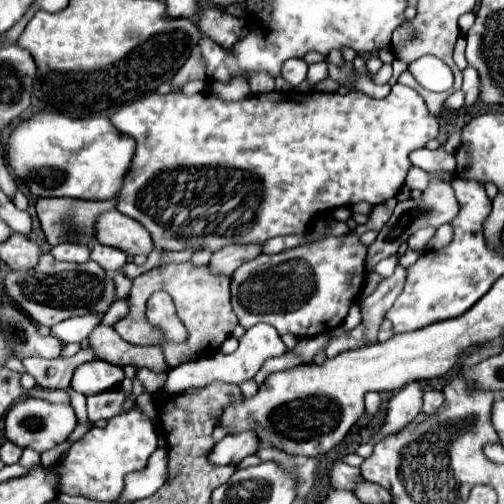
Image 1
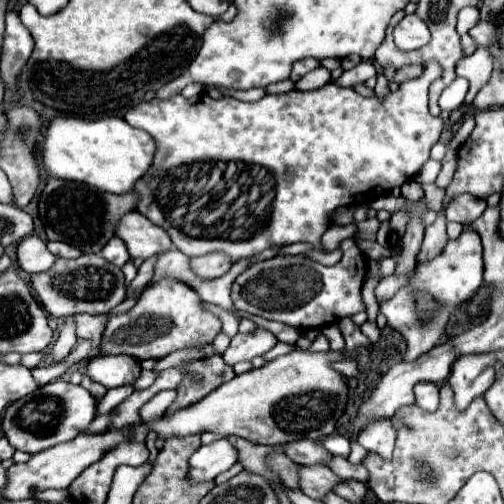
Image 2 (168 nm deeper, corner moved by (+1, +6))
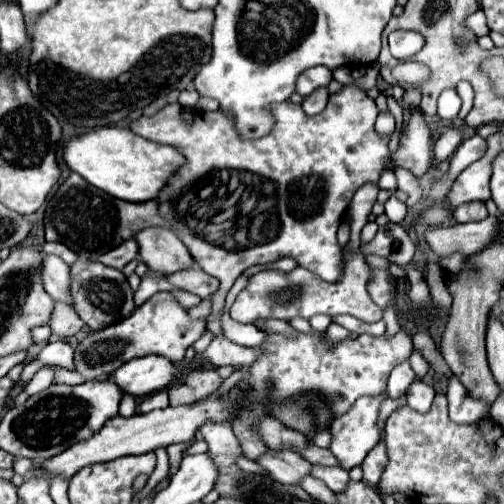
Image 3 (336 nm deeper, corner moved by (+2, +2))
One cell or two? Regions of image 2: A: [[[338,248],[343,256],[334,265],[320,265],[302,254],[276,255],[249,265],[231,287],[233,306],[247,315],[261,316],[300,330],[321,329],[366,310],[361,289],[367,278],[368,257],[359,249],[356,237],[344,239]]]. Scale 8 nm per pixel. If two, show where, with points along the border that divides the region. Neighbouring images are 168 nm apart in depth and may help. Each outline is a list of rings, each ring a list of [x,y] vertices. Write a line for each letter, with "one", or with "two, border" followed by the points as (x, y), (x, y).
A: one

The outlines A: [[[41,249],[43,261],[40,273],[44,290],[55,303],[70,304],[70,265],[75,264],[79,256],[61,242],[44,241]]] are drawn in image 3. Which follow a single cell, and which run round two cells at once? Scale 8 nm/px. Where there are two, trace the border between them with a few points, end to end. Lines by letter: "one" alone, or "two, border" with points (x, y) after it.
A: two, border (43, 255), (52, 254), (58, 256), (69, 265)

